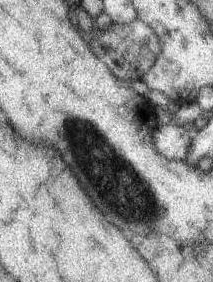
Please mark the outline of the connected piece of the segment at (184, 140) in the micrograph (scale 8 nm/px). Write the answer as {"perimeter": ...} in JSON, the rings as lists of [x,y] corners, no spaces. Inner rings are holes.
{"perimeter":[[[157,124],[153,137],[153,147],[165,159],[183,161],[187,157],[187,149],[191,143],[193,129],[175,124]]]}

